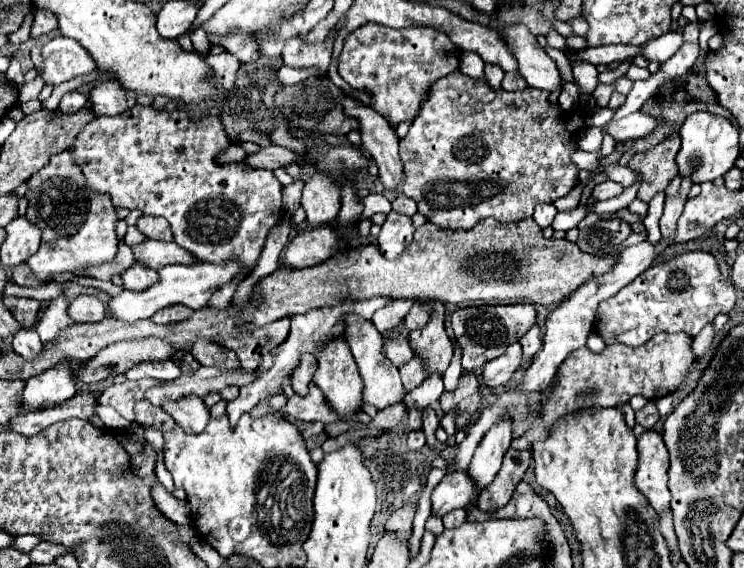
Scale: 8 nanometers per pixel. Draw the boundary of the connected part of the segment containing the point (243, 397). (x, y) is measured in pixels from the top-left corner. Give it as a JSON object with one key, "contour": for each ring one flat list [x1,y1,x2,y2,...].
{"contour":[[371,298,371,300,365,300,365,302,343,302,343,304,337,304,337,306,331,306,331,308,319,308,319,310,309,310,307,314,291,316,291,332,289,332,287,340,283,344,279,344,279,348,273,348,267,356,263,356,263,362,259,366,259,370,261,370,259,378,253,384,243,386,239,396,235,400,227,402,227,412,225,414,231,420,231,426,235,426,235,422,239,422,239,418,245,412,251,412,251,408,255,408,261,400,271,398,271,396,283,392,283,380,287,376,291,376,291,372,299,366,299,360,301,360,303,352,315,354,329,340,341,336,343,330,345,330,343,316,347,316,347,314,359,314,359,316,371,320,373,312,383,308,383,306,387,306,389,302,391,302,391,298]]}

